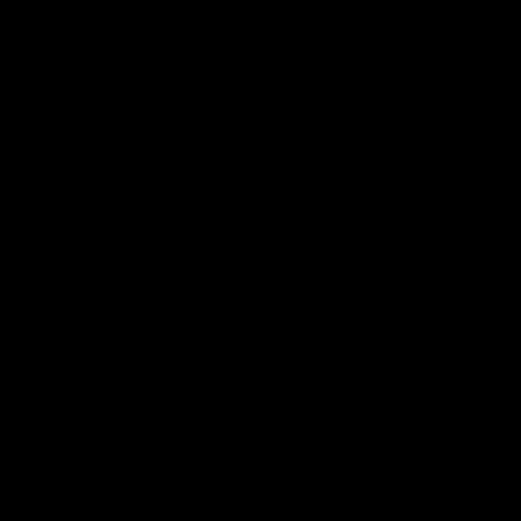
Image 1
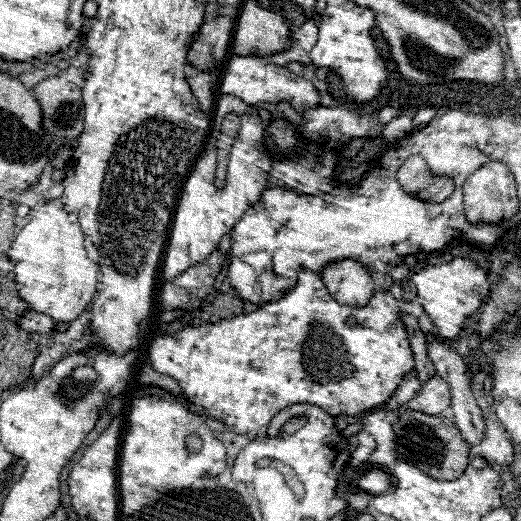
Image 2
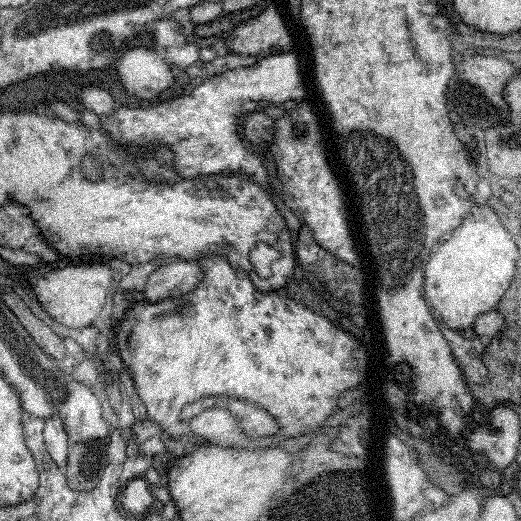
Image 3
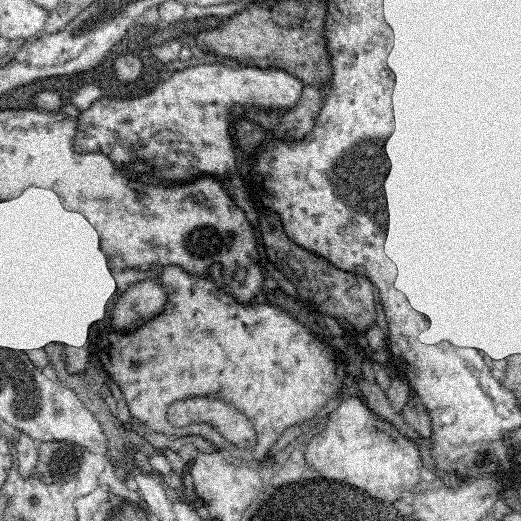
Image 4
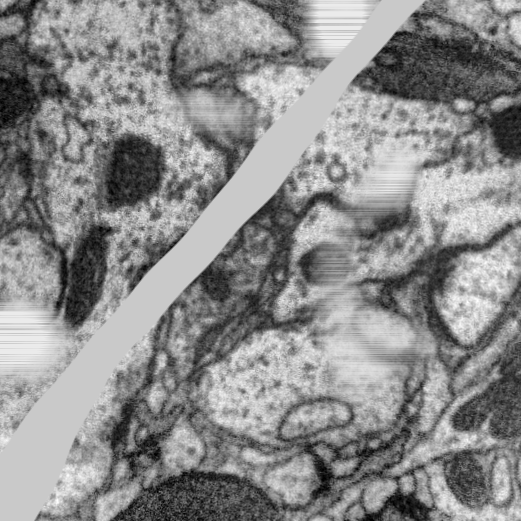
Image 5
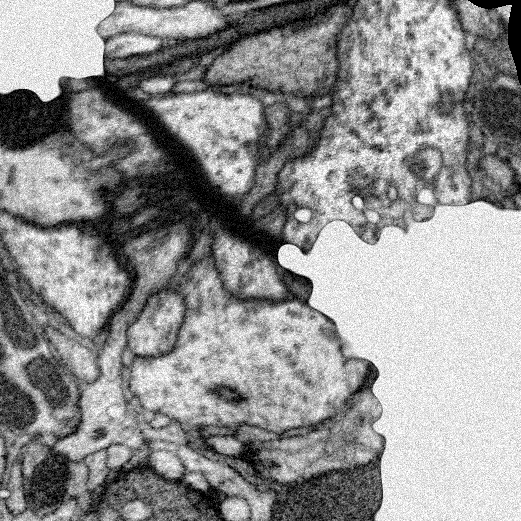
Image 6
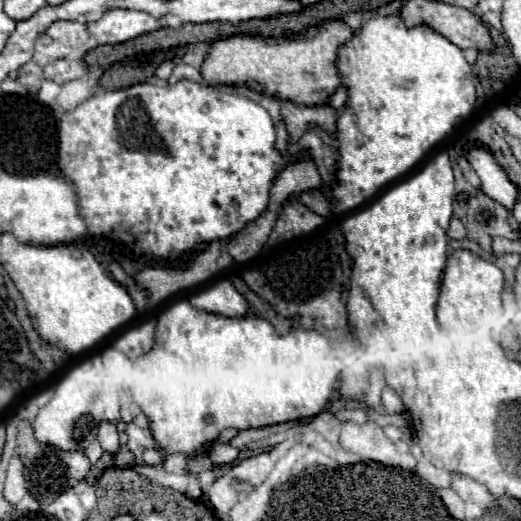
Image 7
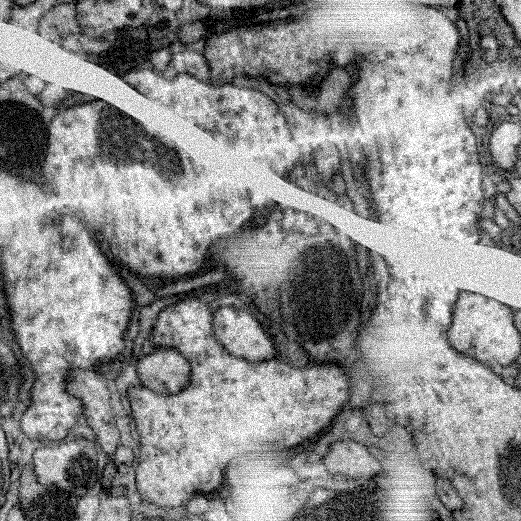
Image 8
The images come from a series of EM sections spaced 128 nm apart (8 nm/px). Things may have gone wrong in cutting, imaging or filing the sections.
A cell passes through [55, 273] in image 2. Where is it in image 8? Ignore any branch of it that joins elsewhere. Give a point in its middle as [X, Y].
[483, 329]

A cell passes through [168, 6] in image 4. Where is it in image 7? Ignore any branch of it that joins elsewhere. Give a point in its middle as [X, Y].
[121, 25]

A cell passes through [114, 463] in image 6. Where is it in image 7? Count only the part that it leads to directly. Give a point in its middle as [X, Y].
[108, 435]

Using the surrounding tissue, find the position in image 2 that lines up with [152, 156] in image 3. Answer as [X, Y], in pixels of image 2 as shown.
[359, 161]

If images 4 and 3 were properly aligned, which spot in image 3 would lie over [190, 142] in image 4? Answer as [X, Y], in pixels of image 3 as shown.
[213, 142]

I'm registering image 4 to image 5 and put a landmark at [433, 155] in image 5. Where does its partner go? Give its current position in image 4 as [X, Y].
[92, 141]

